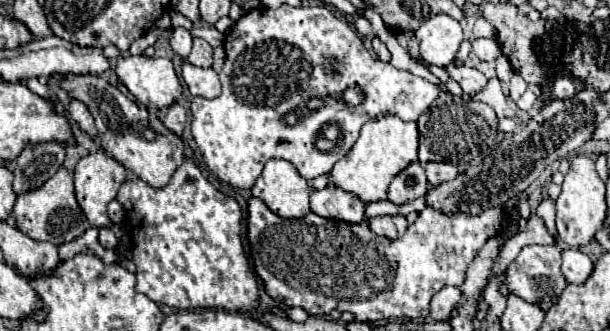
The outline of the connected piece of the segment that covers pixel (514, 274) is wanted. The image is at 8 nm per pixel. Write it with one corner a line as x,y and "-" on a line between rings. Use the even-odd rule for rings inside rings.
556,243
552,245
528,245
520,251
520,255
508,265
506,273
504,273
504,291
508,295
518,295
526,301
532,301
532,303
540,303
542,309
546,311
550,305
556,303
556,299
560,297
560,293
564,291
566,287
566,279
560,271
560,247

